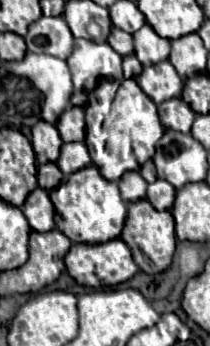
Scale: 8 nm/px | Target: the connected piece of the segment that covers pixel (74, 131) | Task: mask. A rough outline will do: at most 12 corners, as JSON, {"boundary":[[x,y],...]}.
{"boundary":[[70,106],[56,128],[64,142],[84,142],[84,110]]}

